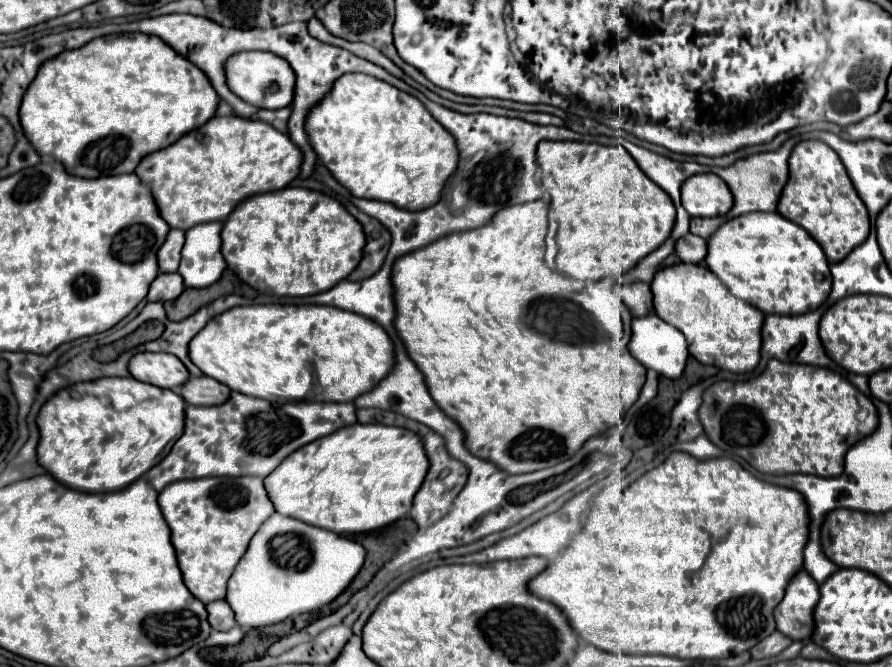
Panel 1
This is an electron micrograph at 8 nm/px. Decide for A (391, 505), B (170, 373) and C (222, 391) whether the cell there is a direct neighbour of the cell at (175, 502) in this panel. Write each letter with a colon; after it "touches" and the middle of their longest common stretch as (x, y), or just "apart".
A: touches (268, 495)
B: apart
C: apart

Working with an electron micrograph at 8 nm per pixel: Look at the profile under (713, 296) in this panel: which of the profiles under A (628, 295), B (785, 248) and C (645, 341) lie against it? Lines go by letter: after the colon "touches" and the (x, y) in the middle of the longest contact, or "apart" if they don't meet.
A: touches (652, 297)
B: touches (732, 293)
C: touches (674, 327)

